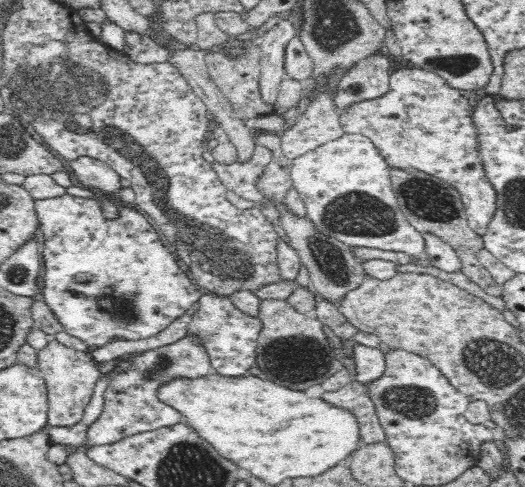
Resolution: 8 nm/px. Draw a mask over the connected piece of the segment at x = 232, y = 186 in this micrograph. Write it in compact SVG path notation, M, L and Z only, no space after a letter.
M256 145L254 153L246 161L238 161L230 165L210 162L212 169L218 174L218 179L227 190L255 203L261 204L262 194L255 191L254 184L262 170L270 163L272 152L266 147Z

